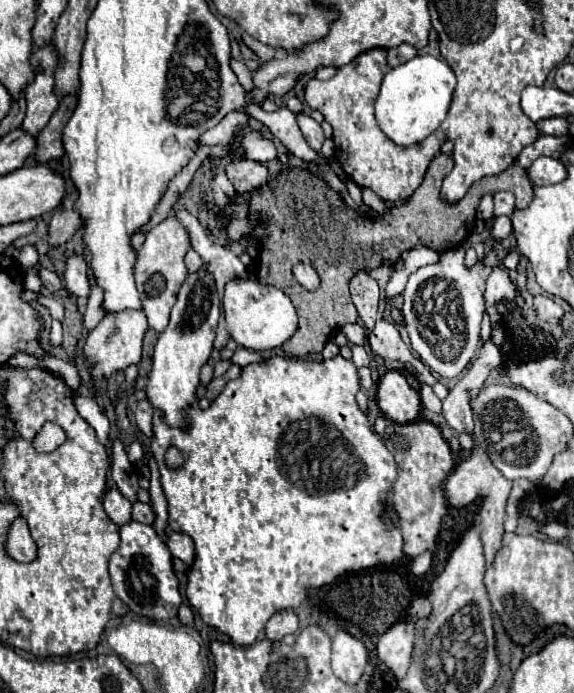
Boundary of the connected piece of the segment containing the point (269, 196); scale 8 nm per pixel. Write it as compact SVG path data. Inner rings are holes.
M437 154L415 194L403 206L395 206L389 214L379 216L373 222L359 212L353 214L353 208L343 206L339 194L333 192L325 180L319 180L305 168L283 168L277 178L269 182L269 186L257 190L253 196L243 196L245 200L235 204L235 214L227 226L229 240L237 240L241 234L251 236L251 224L247 222L249 214L267 220L265 228L257 228L257 236L263 238L257 280L261 284L281 288L297 308L299 328L289 338L289 342L283 344L283 350L289 356L307 356L321 352L327 336L333 330L341 328L347 322L357 322L357 310L347 290L347 284L355 272L375 268L383 258L399 260L403 250L419 244L431 246L435 250L459 246L467 238L467 228L473 226L475 210L485 194L509 190L517 198L517 208L527 208L533 200L531 180L527 172L515 162L505 172L475 182L463 200L451 204L439 196L441 180L451 172L451 164L451 154ZM299 262L313 266L319 274L321 284L317 290L309 292L295 280L291 270Z

